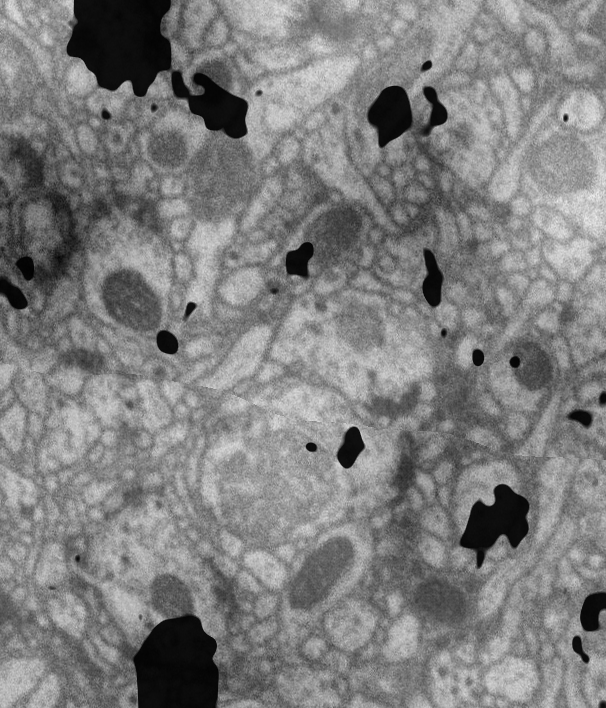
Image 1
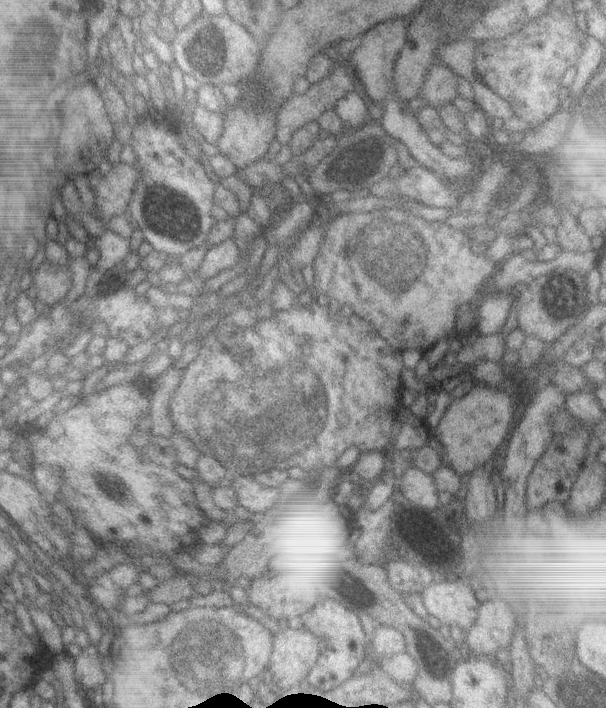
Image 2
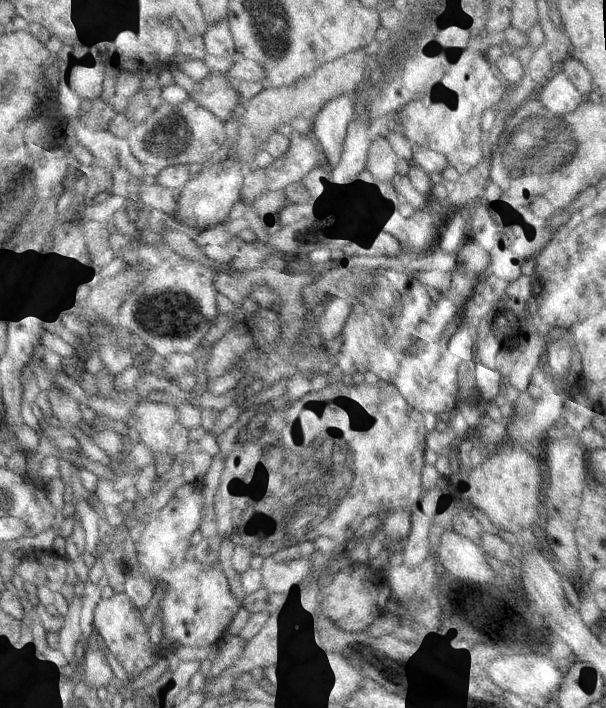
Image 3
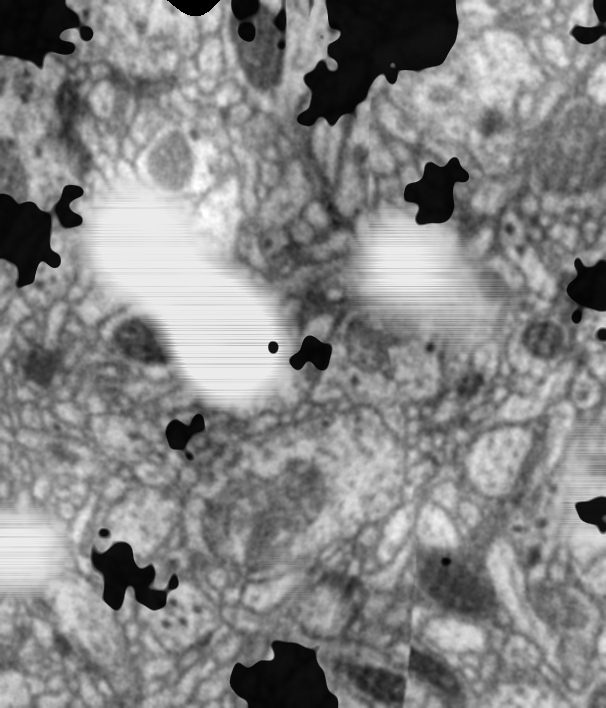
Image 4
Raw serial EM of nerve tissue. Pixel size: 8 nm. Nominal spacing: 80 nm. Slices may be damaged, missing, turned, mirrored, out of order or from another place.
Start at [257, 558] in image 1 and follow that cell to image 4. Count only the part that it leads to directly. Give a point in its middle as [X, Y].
[266, 596]

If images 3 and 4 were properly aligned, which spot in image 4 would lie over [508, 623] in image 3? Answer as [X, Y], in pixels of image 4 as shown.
[458, 586]

